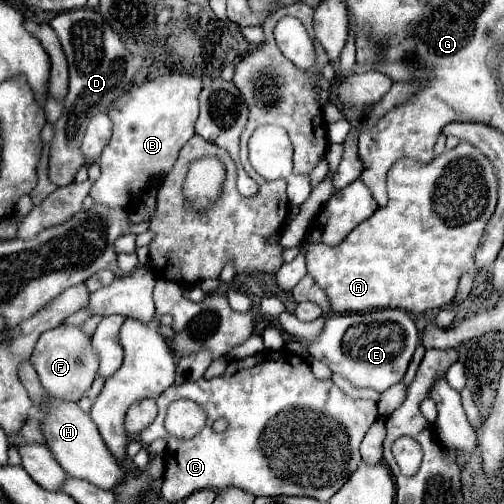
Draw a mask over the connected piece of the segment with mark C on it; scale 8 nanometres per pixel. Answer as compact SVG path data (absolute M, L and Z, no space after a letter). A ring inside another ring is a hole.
M260 351L260 353L250 355L250 357L244 357L244 359L232 359L222 375L212 377L212 379L204 379L204 377L202 377L202 379L198 379L198 381L190 381L190 383L182 383L182 385L172 385L172 387L168 387L168 389L156 399L156 403L158 403L158 417L154 419L154 423L152 423L148 429L144 429L144 431L140 433L140 441L142 441L144 445L152 443L154 439L166 439L166 441L168 441L168 449L166 449L166 453L164 453L164 457L166 457L166 473L164 473L164 483L162 483L162 497L164 497L168 503L178 503L178 501L186 499L188 495L192 495L194 491L200 491L200 489L224 489L224 487L238 487L238 489L242 489L242 491L246 491L246 493L250 493L250 495L256 495L256 497L258 497L258 495L300 495L300 497L314 497L314 499L320 499L320 501L328 501L328 499L346 483L348 475L350 475L352 471L356 471L358 463L362 461L360 449L358 449L358 447L360 447L360 441L362 441L362 437L366 435L368 427L378 419L378 411L376 411L376 403L374 403L374 401L370 401L370 399L352 399L352 397L348 397L344 391L340 391L330 379L318 381L318 379L312 375L312 369L310 369L308 361L306 361L304 357L292 353L292 351ZM182 397L194 399L194 401L200 403L200 405L206 409L206 413L208 413L208 423L206 423L206 427L204 427L194 439L190 439L190 441L180 441L180 439L168 435L168 431L164 429L164 417L166 417L168 405L170 405L172 401L176 401L176 399L182 399ZM218 417L228 419L228 429L226 429L224 433L212 431L212 423L214 423Z

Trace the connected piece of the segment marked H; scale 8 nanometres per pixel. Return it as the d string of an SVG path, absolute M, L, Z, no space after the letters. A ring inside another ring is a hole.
M52 399L52 403L56 403L56 411L52 411L48 419L42 419L42 423L44 423L44 435L48 435L48 447L54 459L70 477L90 481L96 487L106 491L114 489L124 479L124 467L106 447L90 415L84 413L76 403L60 403L56 399Z

